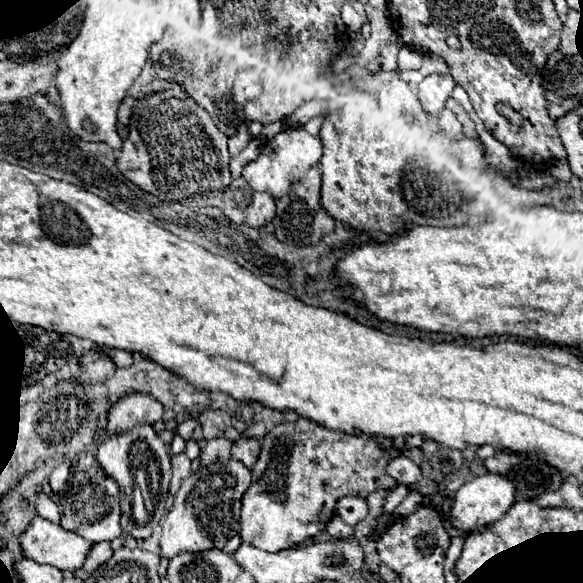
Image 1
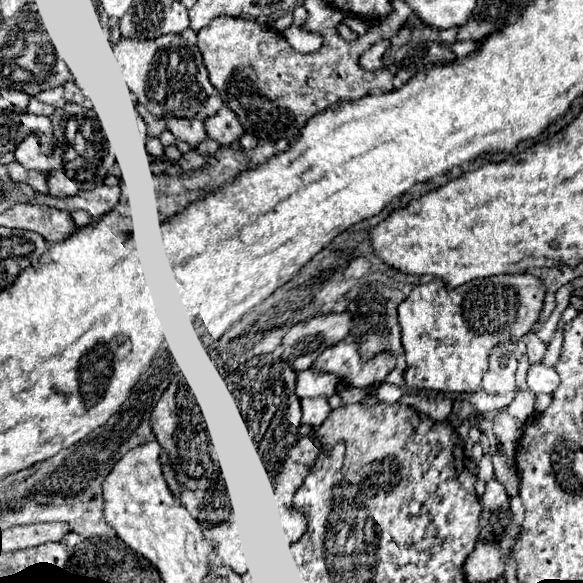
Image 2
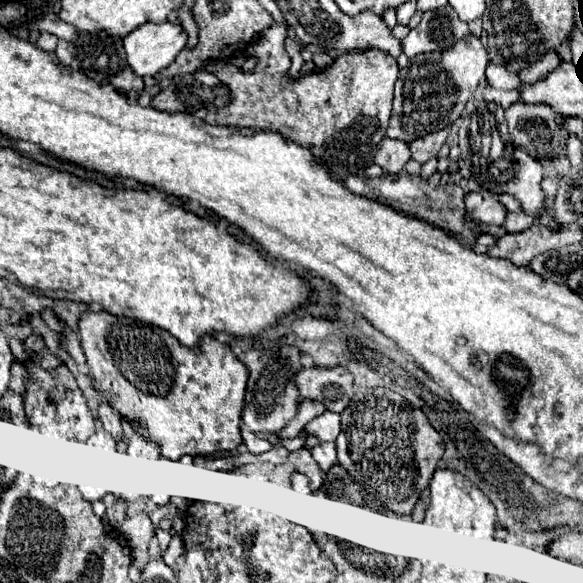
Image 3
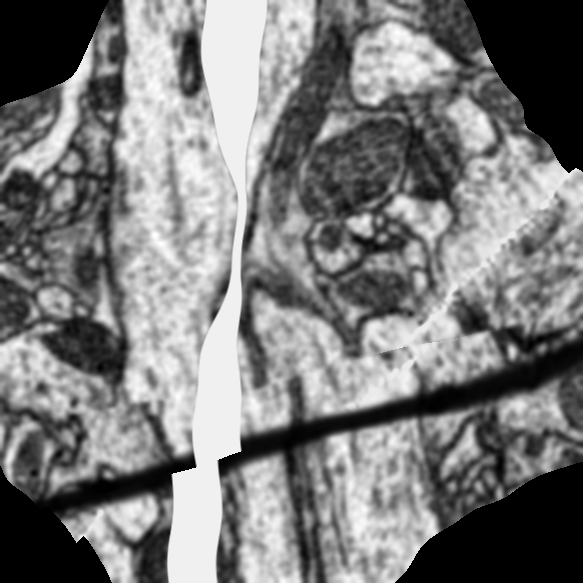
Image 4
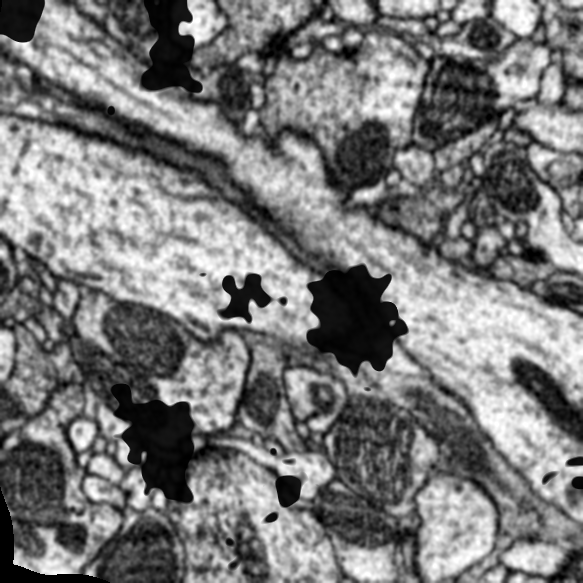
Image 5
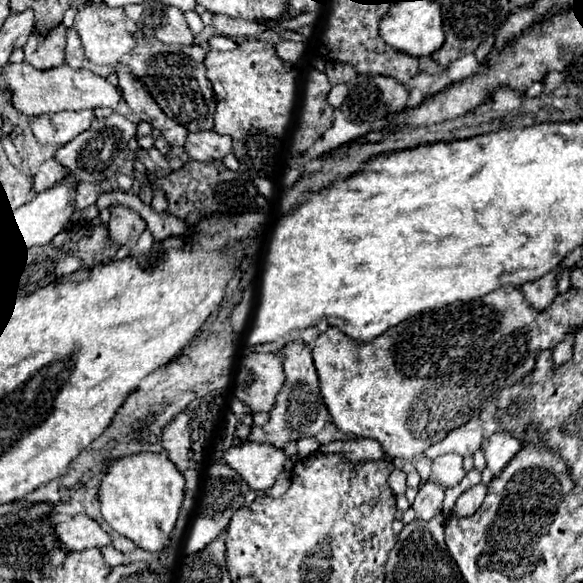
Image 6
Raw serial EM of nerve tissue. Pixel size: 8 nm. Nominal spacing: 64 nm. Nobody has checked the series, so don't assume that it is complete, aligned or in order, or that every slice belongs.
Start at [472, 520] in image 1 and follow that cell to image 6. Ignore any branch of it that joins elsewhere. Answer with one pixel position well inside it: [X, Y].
[413, 25]

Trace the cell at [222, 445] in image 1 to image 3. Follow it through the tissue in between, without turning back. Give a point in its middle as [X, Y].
[425, 148]

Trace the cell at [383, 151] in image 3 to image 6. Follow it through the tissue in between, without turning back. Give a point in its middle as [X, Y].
[208, 146]

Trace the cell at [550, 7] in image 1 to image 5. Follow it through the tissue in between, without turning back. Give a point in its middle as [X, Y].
[25, 507]

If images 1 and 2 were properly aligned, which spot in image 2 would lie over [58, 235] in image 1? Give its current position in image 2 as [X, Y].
[88, 370]

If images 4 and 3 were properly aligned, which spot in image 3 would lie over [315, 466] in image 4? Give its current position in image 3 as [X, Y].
[118, 193]

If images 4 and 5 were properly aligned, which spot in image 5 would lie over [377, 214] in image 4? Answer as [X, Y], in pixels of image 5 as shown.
[320, 440]

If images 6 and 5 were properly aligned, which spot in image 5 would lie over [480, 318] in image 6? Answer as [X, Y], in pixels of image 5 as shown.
[115, 321]

